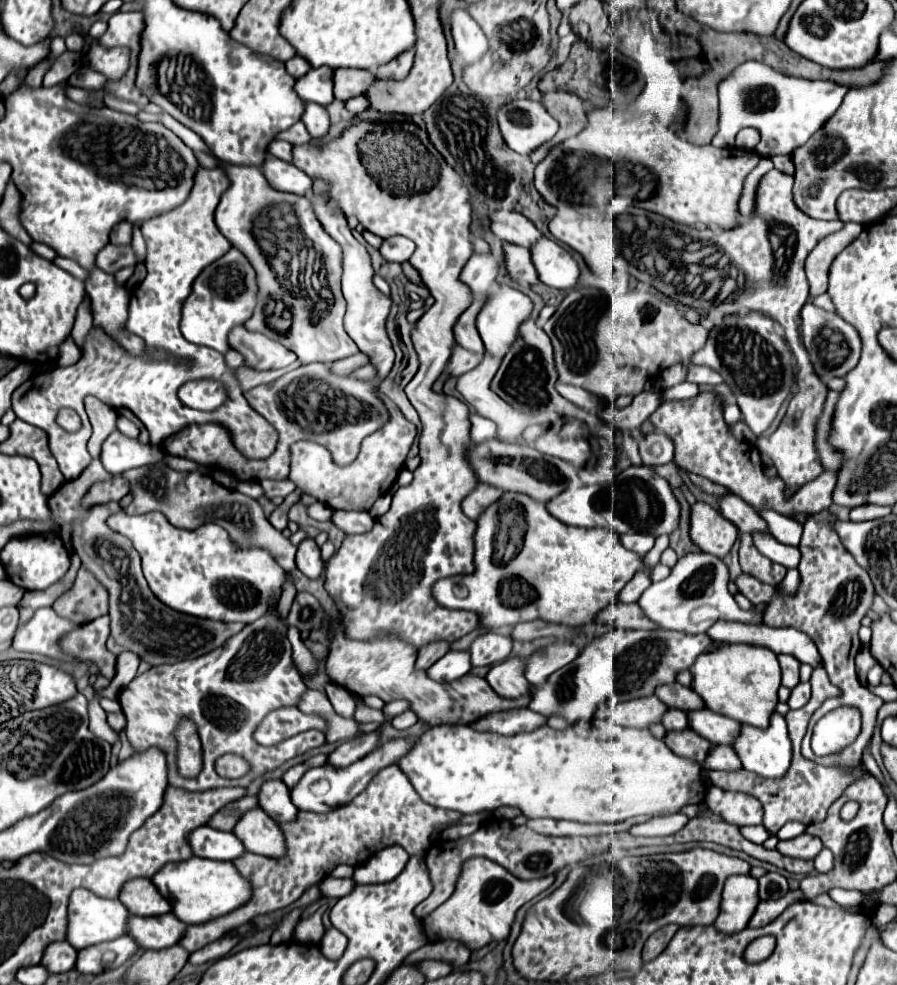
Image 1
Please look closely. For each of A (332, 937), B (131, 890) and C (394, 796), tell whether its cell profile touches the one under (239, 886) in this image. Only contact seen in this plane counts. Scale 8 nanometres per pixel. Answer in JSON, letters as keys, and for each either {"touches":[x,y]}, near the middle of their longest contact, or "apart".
{"A":"apart","B":{"touches":[162,895]},"C":{"touches":[240,906]}}

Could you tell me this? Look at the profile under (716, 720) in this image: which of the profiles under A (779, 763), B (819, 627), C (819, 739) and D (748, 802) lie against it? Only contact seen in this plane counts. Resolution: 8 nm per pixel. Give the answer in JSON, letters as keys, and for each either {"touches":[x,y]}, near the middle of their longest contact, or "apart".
{"A":{"touches":[738,736]},"B":"apart","C":"apart","D":"apart"}

